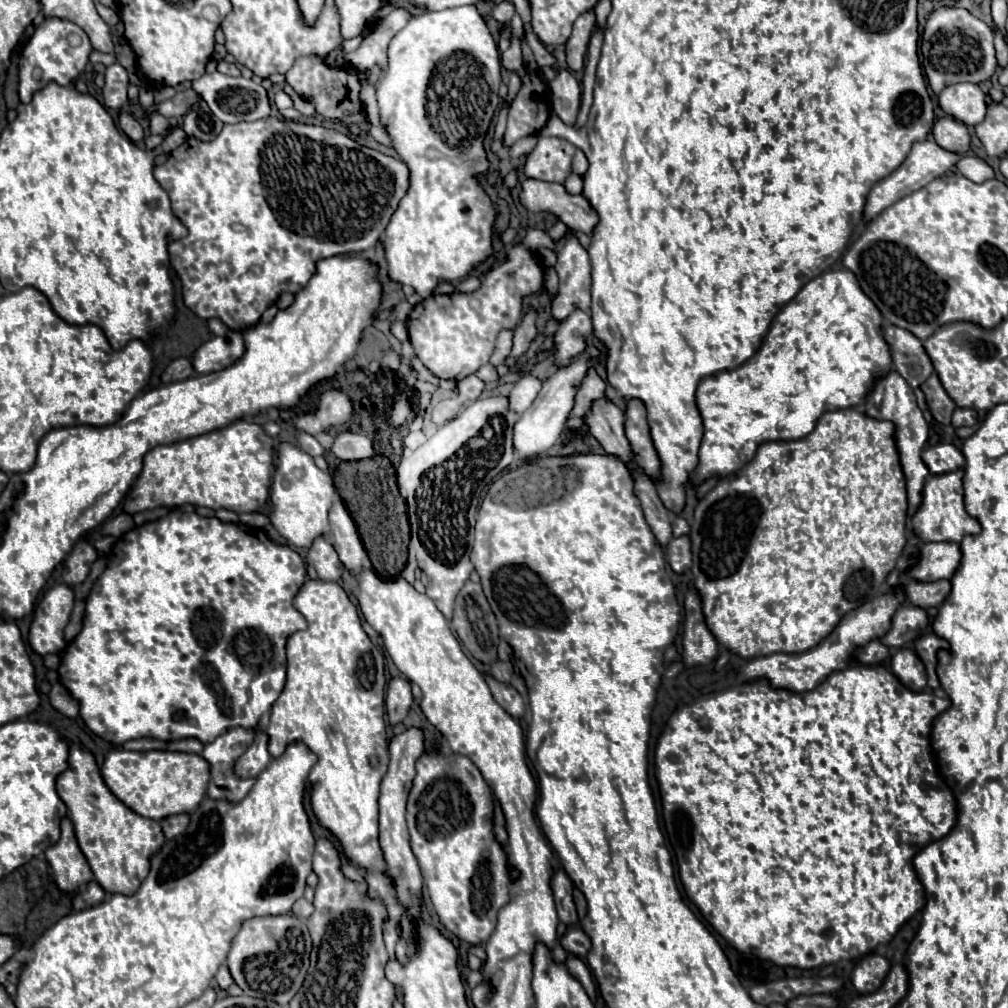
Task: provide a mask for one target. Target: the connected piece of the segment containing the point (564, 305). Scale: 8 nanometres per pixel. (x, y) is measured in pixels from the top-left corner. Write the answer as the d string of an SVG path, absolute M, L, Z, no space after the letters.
M568 234L568 242L558 252L554 270L560 278L560 288L552 300L552 318L564 322L576 308L590 308L590 260L574 236Z

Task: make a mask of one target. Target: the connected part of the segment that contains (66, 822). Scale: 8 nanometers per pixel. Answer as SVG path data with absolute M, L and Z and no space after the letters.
M70 818L62 820L62 836L54 846L46 850L46 860L50 862L56 884L64 894L78 892L86 882L92 882L94 878L76 842L76 834Z

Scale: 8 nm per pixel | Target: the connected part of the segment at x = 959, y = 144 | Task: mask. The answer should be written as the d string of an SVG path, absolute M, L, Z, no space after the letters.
M944 116L936 120L934 138L942 148L958 152L958 154L966 154L970 148L968 128L962 122L954 120L952 116Z

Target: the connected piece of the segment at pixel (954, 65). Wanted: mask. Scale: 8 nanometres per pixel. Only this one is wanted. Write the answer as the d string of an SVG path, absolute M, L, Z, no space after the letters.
M940 6L928 14L920 42L920 54L928 84L934 94L940 94L950 84L980 84L984 80L990 80L992 74L998 70L990 26L984 20L972 16L966 8L958 6Z

